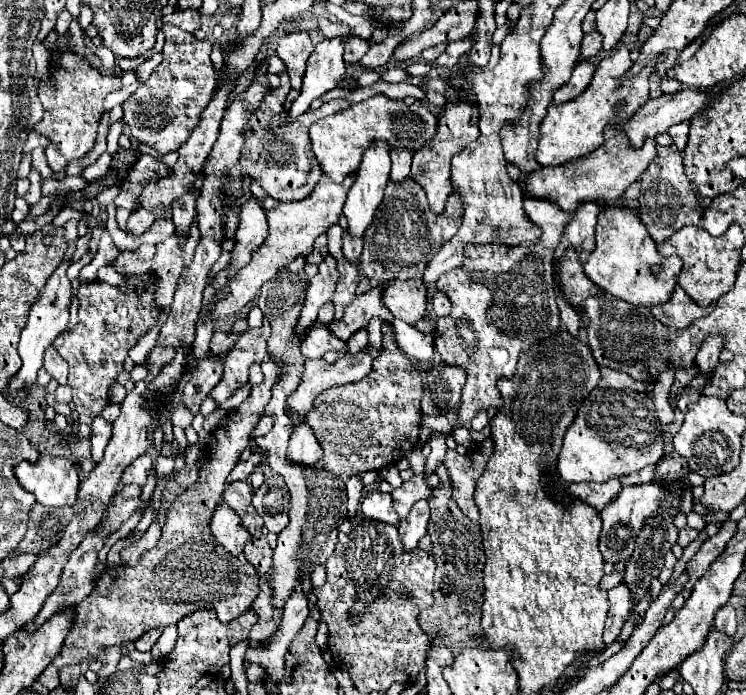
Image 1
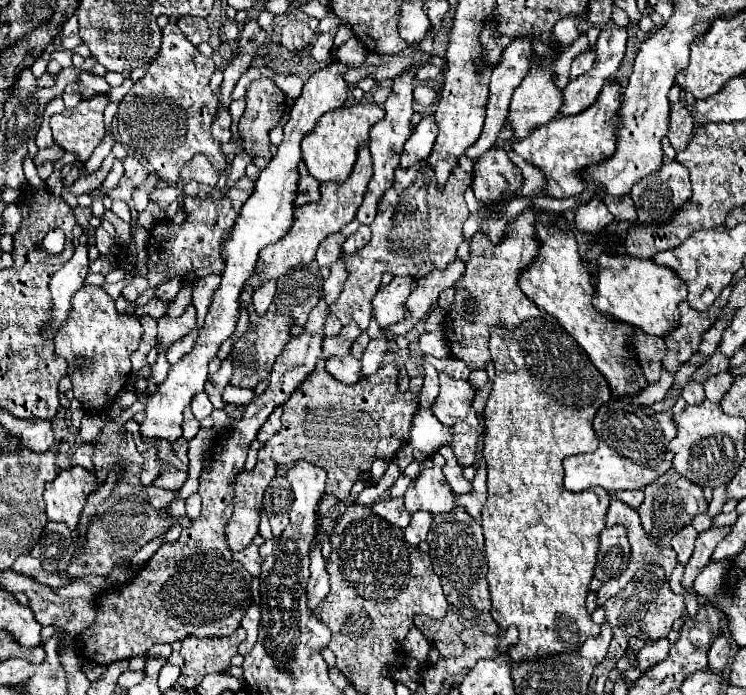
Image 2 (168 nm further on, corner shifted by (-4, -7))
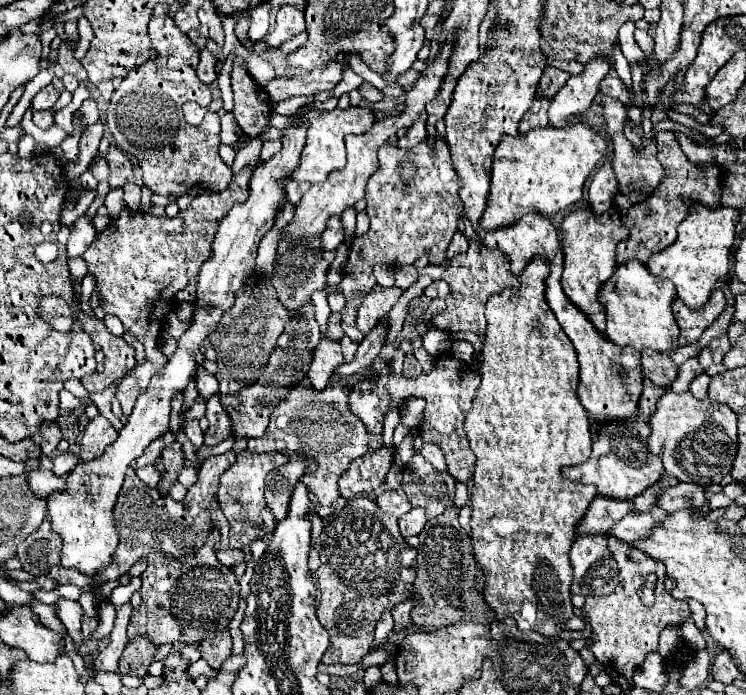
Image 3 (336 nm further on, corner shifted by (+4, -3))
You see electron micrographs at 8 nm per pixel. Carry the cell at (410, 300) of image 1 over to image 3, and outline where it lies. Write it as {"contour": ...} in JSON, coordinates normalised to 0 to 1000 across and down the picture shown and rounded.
{"contour":[[[501,410],[496,422],[488,424],[483,442],[477,445],[477,468],[485,479],[496,479],[496,473],[520,453],[520,447],[531,439],[536,430],[539,416],[523,413],[515,416],[509,410]]]}

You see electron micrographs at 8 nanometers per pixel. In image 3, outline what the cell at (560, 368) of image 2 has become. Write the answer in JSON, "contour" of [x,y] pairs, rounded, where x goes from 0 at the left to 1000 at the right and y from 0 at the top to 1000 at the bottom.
{"contour":[[[716,370],[708,378],[708,387],[702,387],[702,393],[697,393],[694,404],[697,413],[694,416],[676,416],[673,422],[662,422],[654,436],[651,436],[651,459],[654,459],[654,471],[651,471],[651,488],[649,488],[649,499],[646,499],[646,519],[643,519],[643,540],[646,540],[646,551],[638,560],[638,571],[635,571],[635,583],[633,588],[625,594],[622,603],[622,617],[625,617],[625,629],[630,635],[630,646],[638,655],[638,672],[635,672],[635,701],[630,709],[630,729],[633,729],[633,787],[635,787],[635,799],[641,804],[641,810],[649,816],[649,830],[651,830],[651,850],[649,850],[649,862],[651,868],[665,879],[668,894],[678,891],[678,888],[689,888],[697,905],[713,905],[721,908],[724,914],[732,917],[745,917],[751,911],[759,911],[756,896],[769,885],[767,882],[767,868],[764,868],[764,839],[767,839],[767,813],[761,804],[761,793],[767,784],[767,776],[772,770],[772,755],[780,747],[780,741],[786,738],[788,727],[794,724],[794,718],[799,715],[799,701],[796,698],[783,698],[775,692],[761,692],[753,686],[753,672],[756,669],[775,669],[783,660],[791,658],[791,643],[794,643],[794,623],[791,623],[791,609],[788,609],[788,594],[783,594],[783,586],[777,583],[775,571],[772,571],[772,557],[775,557],[775,519],[772,519],[772,505],[767,502],[767,494],[761,491],[761,485],[756,482],[756,476],[751,473],[743,450],[737,447],[735,436],[729,433],[729,404],[735,399],[735,378],[729,370]]]}

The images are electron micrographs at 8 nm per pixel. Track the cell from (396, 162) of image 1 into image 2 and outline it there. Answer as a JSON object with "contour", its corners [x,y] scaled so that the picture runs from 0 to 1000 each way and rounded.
{"contour":[[[579,165],[568,168],[558,180],[555,191],[550,194],[550,200],[542,209],[542,217],[539,217],[539,226],[536,226],[536,240],[547,243],[550,237],[568,232],[574,226],[574,220],[579,217],[579,209],[584,203],[584,191],[587,191],[587,186],[584,186]]]}

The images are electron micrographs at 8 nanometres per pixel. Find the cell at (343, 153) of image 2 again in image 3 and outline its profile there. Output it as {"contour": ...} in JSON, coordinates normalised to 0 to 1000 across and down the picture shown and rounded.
{"contour":[[[466,154],[466,157],[448,157],[448,160],[416,160],[405,168],[405,177],[413,177],[410,209],[405,214],[402,237],[389,252],[391,260],[413,260],[413,263],[432,263],[442,246],[461,243],[464,235],[464,214],[461,214],[461,194],[485,194],[501,177],[501,163],[493,154]]]}

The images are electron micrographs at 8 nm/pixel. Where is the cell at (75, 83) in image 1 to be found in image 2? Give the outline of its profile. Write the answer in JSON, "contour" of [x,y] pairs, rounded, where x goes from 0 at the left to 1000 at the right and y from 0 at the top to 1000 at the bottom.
{"contour":[[[137,134],[70,165],[67,183],[72,206],[86,217],[99,220],[107,235],[115,235],[139,197],[139,157],[145,145],[145,137]]]}

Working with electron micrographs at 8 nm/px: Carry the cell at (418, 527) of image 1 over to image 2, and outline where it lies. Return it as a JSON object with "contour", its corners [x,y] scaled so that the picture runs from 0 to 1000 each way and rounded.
{"contour":[[[560,735],[560,738],[552,741],[550,755],[542,761],[542,773],[544,773],[547,784],[560,787],[560,781],[571,776],[571,770],[576,764],[576,755],[579,755],[579,747],[582,747],[582,741],[576,741],[571,735]]]}

